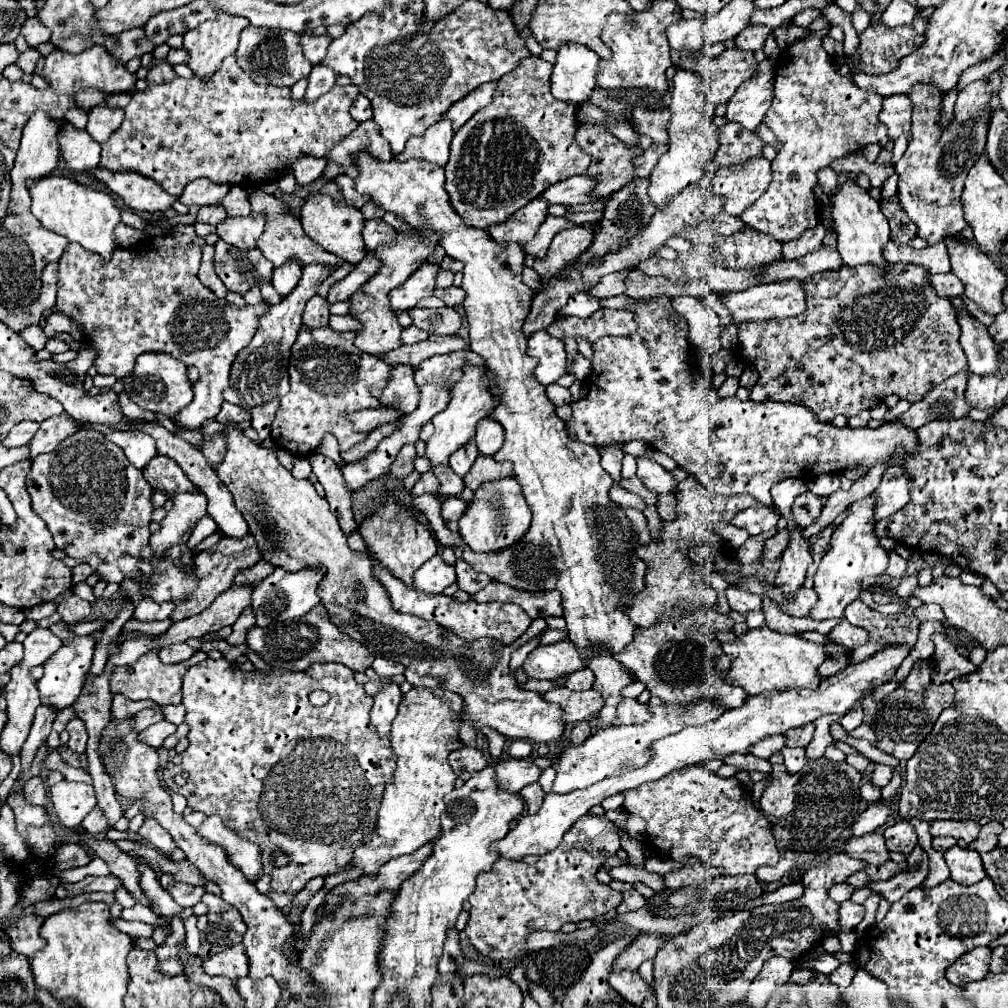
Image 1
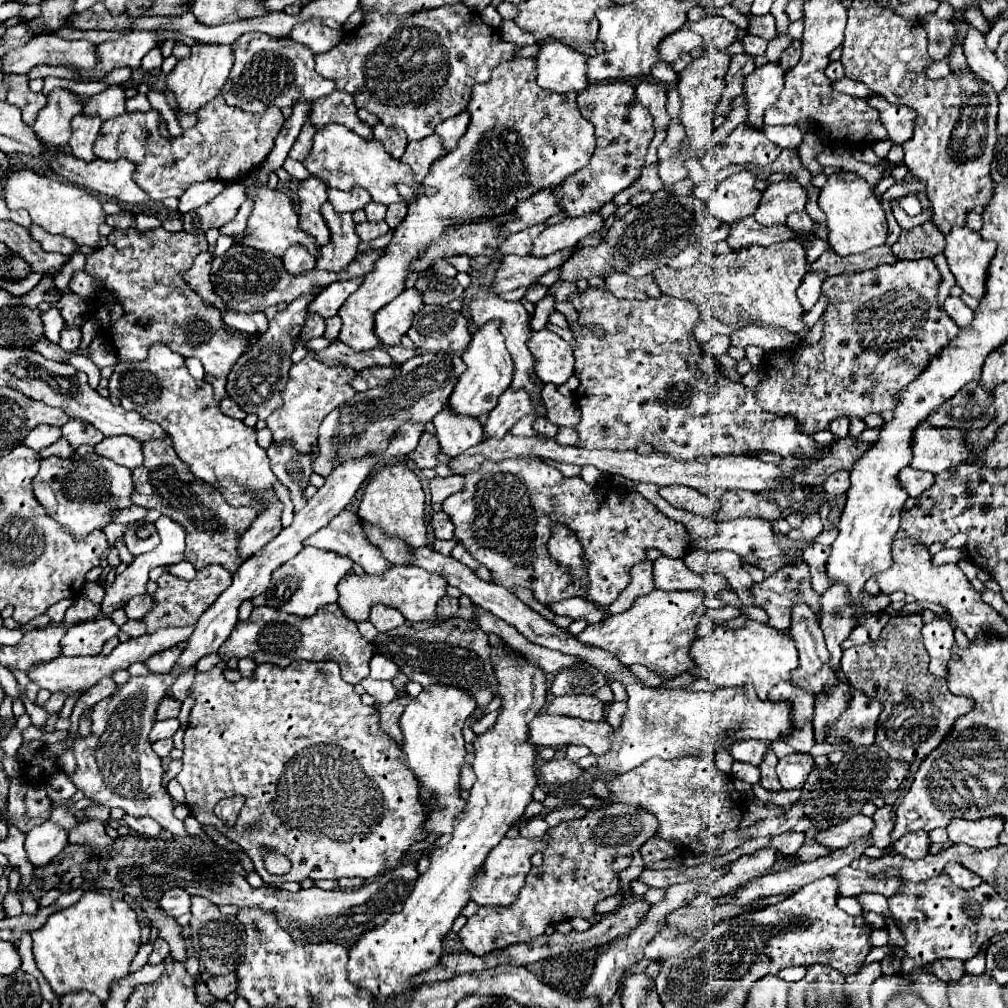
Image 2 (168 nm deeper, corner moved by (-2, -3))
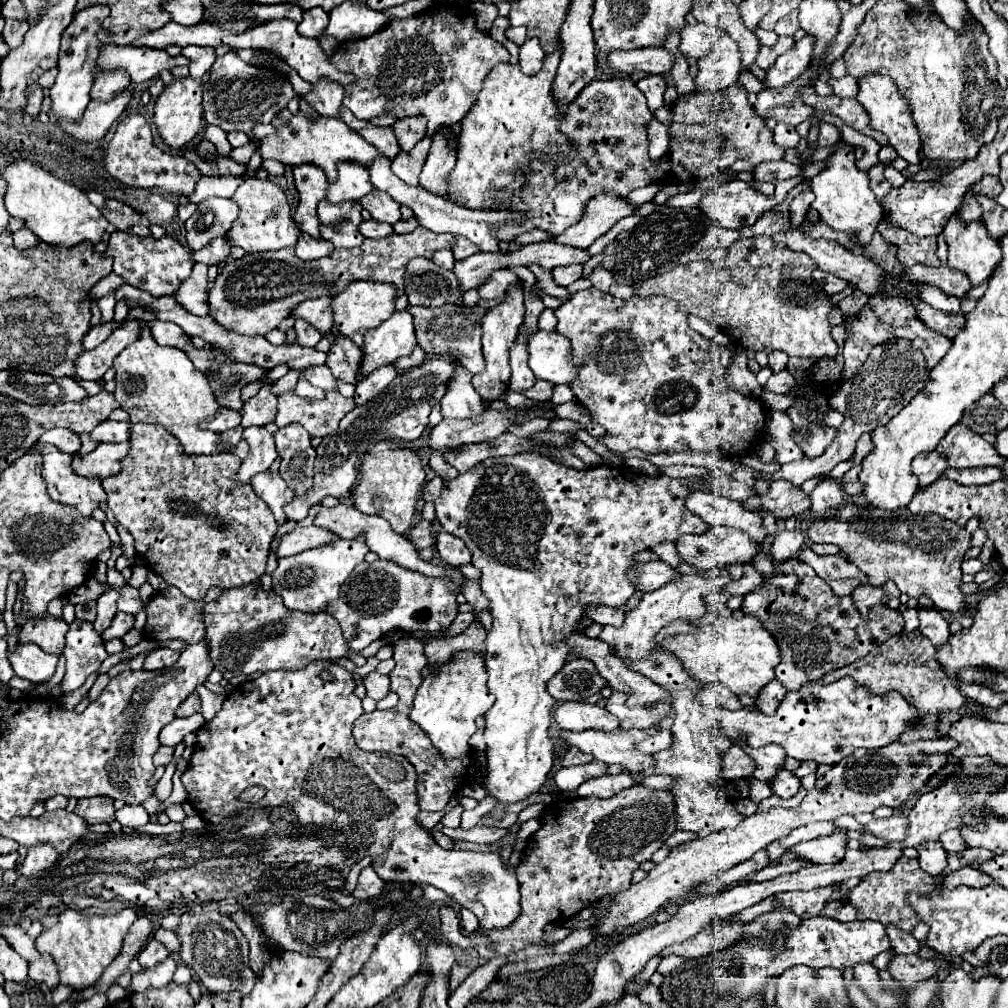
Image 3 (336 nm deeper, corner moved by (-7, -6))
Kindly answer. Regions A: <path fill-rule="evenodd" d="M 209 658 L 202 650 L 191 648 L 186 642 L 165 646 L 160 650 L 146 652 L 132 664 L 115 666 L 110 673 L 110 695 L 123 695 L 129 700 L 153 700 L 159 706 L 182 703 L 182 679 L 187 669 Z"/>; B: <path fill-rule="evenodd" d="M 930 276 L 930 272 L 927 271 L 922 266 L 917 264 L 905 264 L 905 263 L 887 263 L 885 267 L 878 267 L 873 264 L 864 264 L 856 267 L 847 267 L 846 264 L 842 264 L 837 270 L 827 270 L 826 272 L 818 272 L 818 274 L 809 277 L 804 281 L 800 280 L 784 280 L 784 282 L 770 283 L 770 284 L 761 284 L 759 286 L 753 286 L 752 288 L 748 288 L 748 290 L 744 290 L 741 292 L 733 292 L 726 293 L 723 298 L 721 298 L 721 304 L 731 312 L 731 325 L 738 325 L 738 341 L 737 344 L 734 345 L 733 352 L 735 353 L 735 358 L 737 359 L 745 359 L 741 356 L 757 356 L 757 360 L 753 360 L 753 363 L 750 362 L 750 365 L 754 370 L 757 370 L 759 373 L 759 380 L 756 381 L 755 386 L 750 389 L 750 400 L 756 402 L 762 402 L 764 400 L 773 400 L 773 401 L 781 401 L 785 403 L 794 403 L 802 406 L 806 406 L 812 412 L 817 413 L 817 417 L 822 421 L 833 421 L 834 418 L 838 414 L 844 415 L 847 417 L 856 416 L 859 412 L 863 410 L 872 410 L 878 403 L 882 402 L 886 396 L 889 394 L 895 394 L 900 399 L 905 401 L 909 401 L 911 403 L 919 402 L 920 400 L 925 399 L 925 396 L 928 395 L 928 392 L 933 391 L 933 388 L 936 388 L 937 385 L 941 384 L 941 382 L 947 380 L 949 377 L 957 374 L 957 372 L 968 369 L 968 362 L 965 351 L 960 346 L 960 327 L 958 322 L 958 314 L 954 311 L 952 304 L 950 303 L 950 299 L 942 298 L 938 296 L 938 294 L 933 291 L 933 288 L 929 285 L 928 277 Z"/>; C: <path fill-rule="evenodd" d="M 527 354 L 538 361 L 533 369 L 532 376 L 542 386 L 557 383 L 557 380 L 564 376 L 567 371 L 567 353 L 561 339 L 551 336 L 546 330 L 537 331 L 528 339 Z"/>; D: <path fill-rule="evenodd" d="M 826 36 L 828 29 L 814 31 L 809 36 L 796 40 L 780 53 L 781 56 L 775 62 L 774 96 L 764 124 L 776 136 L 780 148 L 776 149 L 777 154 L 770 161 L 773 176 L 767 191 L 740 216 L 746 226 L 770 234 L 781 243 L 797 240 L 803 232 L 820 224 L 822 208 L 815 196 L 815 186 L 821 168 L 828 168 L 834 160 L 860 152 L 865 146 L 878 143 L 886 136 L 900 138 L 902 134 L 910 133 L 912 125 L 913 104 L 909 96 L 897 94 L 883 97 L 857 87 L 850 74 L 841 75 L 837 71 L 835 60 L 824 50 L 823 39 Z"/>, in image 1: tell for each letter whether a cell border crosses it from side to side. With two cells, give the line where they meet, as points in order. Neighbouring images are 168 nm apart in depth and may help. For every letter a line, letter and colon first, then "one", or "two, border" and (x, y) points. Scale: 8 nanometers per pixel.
A: two, border (158, 650), (158, 656), (165, 663), (176, 663), (186, 660), (195, 651), (198, 651)
B: two, border (802, 281), (805, 308), (800, 313), (780, 318), (742, 321), (738, 325)
C: one
D: two, border (884, 97), (879, 112), (879, 119), (887, 129), (888, 135)

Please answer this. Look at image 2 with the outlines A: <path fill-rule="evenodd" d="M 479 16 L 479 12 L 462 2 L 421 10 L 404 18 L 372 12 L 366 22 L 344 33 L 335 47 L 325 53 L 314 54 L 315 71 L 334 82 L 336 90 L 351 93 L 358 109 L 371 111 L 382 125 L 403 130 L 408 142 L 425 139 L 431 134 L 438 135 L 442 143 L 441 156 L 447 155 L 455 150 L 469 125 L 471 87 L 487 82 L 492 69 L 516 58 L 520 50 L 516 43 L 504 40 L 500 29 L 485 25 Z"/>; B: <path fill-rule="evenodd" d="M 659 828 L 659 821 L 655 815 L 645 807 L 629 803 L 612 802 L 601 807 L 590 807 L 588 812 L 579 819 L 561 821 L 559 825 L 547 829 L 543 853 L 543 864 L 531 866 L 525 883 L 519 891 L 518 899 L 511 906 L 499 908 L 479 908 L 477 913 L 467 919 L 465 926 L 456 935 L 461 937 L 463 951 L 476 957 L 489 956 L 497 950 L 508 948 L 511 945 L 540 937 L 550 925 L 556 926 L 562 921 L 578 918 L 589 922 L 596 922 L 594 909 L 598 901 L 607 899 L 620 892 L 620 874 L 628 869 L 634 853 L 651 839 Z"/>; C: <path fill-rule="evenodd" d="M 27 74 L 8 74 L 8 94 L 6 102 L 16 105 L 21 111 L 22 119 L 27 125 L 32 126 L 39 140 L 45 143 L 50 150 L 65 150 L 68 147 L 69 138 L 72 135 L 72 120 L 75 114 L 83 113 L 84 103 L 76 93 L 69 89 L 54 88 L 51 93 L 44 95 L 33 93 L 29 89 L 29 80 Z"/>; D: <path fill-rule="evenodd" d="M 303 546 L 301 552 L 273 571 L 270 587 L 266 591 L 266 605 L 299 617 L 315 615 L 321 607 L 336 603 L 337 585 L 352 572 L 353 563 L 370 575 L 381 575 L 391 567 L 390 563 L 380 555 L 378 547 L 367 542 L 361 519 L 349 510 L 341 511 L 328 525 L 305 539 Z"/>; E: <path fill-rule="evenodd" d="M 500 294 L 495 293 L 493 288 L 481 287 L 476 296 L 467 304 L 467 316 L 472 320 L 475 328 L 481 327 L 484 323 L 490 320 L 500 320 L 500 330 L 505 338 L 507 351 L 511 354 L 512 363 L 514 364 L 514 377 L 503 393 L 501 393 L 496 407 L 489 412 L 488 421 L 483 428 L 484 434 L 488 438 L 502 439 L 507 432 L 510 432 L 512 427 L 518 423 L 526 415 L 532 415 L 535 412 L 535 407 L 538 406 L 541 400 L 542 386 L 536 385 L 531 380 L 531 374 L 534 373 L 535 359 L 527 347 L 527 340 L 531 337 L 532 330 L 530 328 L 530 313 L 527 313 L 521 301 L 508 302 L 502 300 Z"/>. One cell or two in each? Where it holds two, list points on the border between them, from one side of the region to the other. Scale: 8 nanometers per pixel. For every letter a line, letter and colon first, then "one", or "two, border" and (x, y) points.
A: two, border (467, 108), (442, 120), (433, 129), (434, 133)
B: one
C: two, border (46, 96), (44, 106), (35, 116), (35, 122), (31, 125)
D: two, border (304, 546), (310, 545), (332, 550), (338, 554), (343, 554), (354, 562)
E: two, border (510, 386), (523, 388), (534, 407)

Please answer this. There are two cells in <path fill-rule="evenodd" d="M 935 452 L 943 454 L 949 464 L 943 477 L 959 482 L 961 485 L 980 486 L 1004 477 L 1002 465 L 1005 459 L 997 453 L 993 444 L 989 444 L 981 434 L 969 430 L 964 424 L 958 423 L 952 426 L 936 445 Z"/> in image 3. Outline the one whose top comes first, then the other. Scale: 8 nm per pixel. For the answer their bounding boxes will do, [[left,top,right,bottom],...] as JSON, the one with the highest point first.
[[935,423,1005,469],[943,465,1004,486]]

